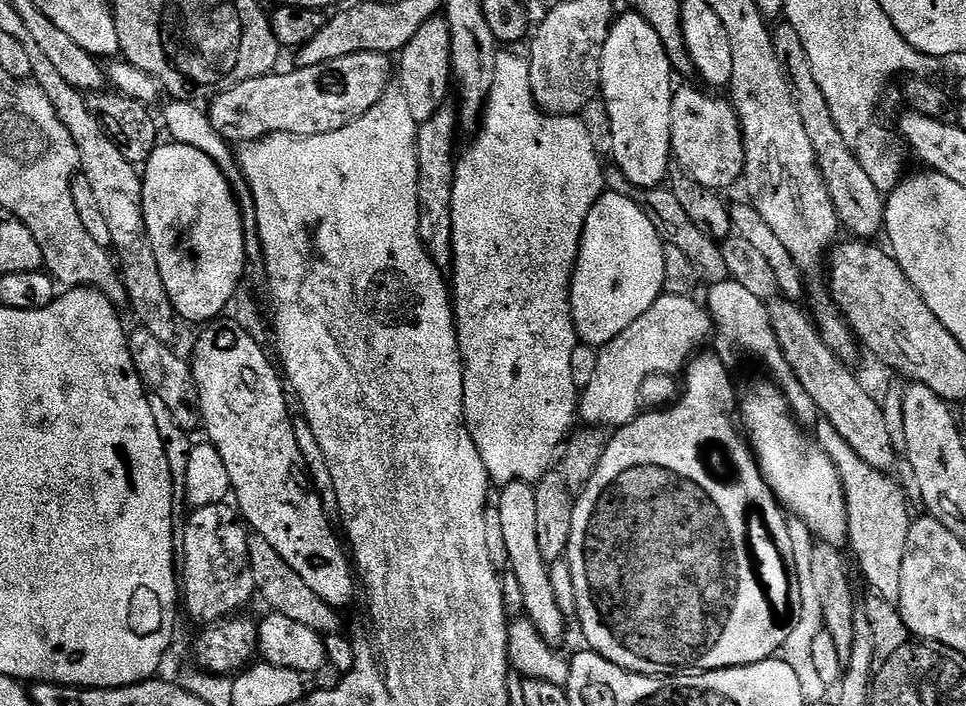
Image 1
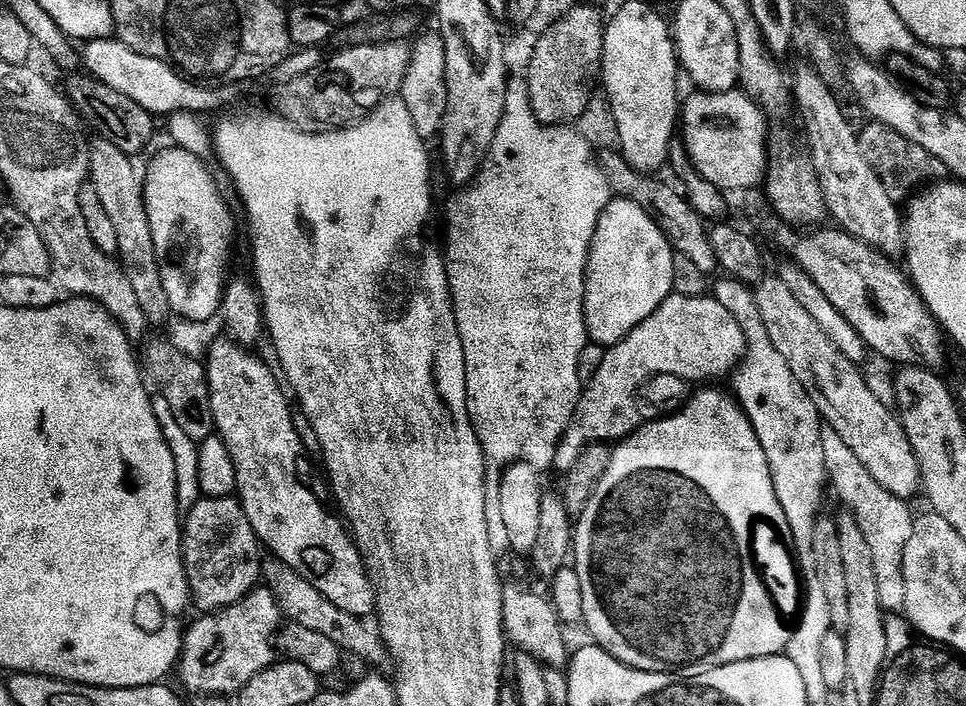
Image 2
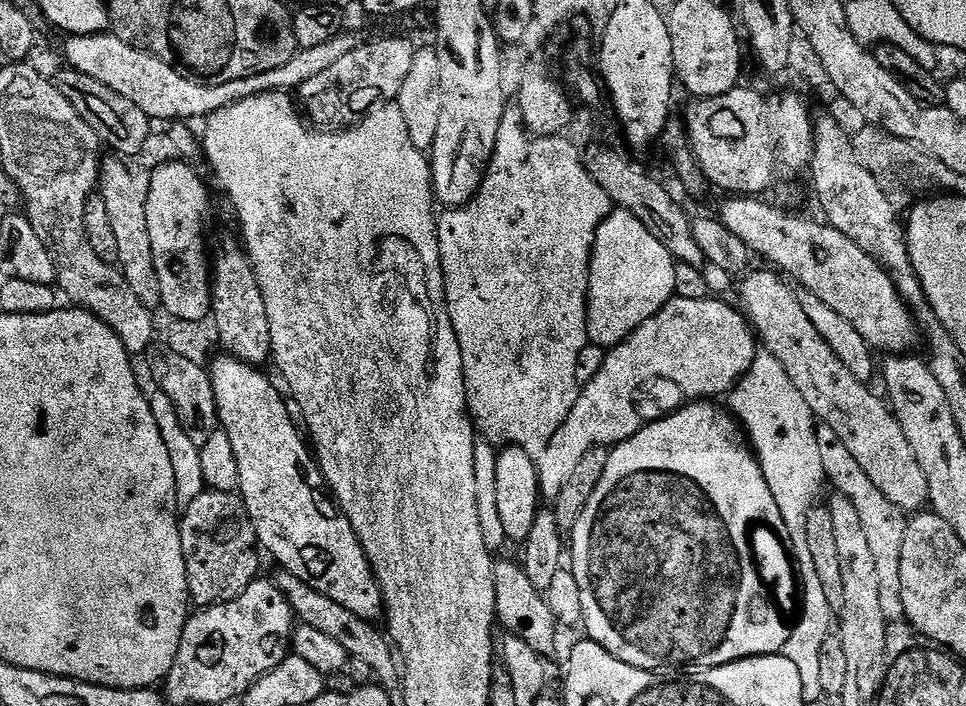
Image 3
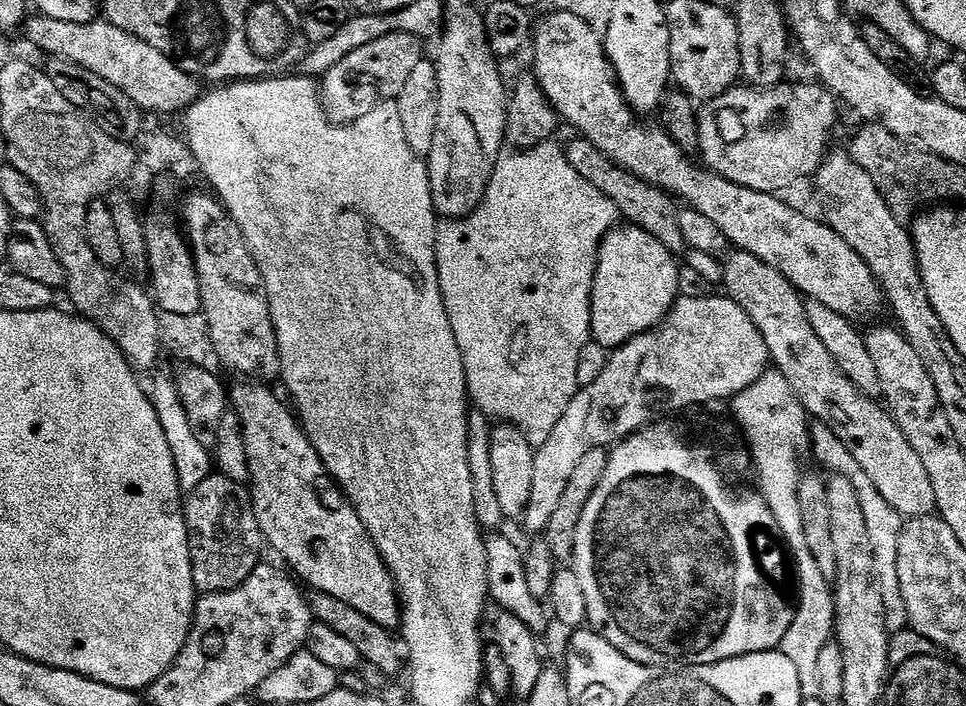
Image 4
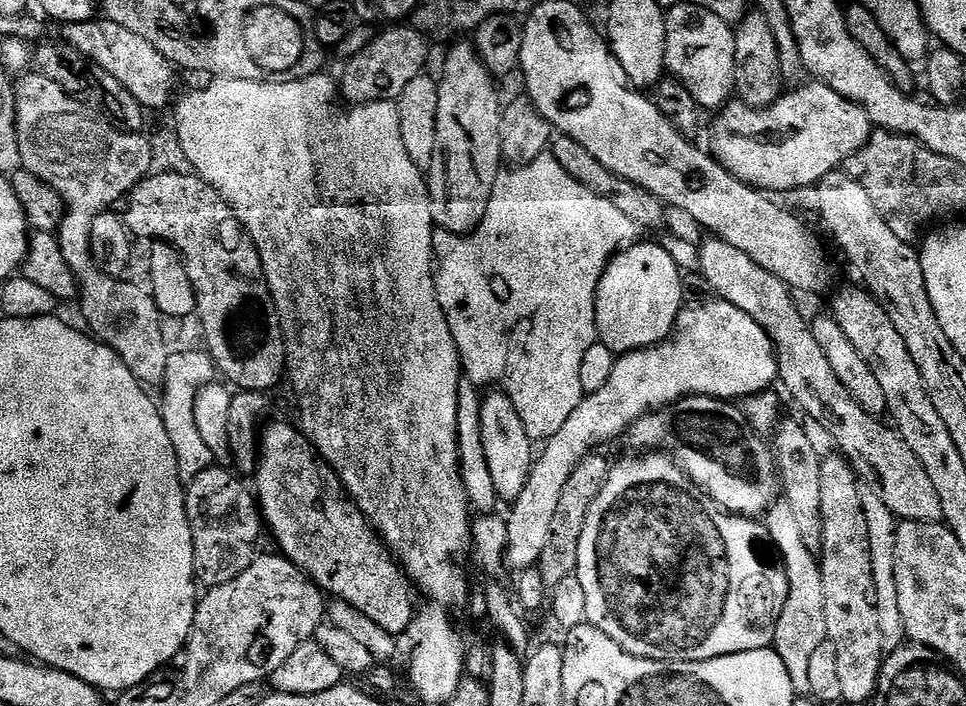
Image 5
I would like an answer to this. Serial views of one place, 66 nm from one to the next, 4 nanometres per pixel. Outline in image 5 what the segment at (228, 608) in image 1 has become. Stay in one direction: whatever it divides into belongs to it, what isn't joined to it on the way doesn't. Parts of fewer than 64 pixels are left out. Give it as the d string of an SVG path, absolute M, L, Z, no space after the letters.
M213 466L202 470L198 478L187 481L184 501L194 542L196 578L205 589L222 586L226 582L234 582L234 578L238 578L242 570L249 568L258 555L256 543L260 540L260 528L262 532L262 517L253 489L249 485L247 488L243 483L247 484L235 471L224 466Z

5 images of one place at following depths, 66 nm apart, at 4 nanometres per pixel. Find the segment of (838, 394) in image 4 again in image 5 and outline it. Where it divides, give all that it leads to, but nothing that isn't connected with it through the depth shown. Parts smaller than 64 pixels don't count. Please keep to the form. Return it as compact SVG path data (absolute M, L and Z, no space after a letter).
M705 239L699 245L699 250L699 271L704 272L709 286L717 292L715 295L719 299L725 300L727 304L738 306L743 312L750 314L750 318L754 318L760 326L768 331L768 336L776 346L778 376L782 384L784 380L789 394L808 411L807 415L811 419L822 422L822 426L826 426L826 430L830 430L830 434L836 440L837 449L851 460L852 467L856 469L856 475L860 477L861 481L867 482L875 488L880 493L882 502L886 502L886 506L890 506L890 510L900 520L917 520L931 524L943 521L942 502L938 498L938 490L934 490L934 482L930 482L930 474L926 474L922 462L918 462L914 450L910 450L910 446L906 446L906 442L895 427L888 425L887 428L883 424L885 422L883 419L862 410L862 406L858 406L858 402L854 402L850 390L846 390L846 386L842 386L842 382L838 382L838 374L834 374L830 361L826 359L826 353L823 352L822 346L818 346L818 338L814 338L811 323L807 319L804 321L804 316L800 313L799 306L796 305L795 298L797 299L797 297L794 295L793 289L783 284L778 278L774 278L774 274L770 274L770 270L762 270L762 266L758 266L758 262L754 262L754 258L750 258L750 254L742 254L742 250L730 246L725 240Z

